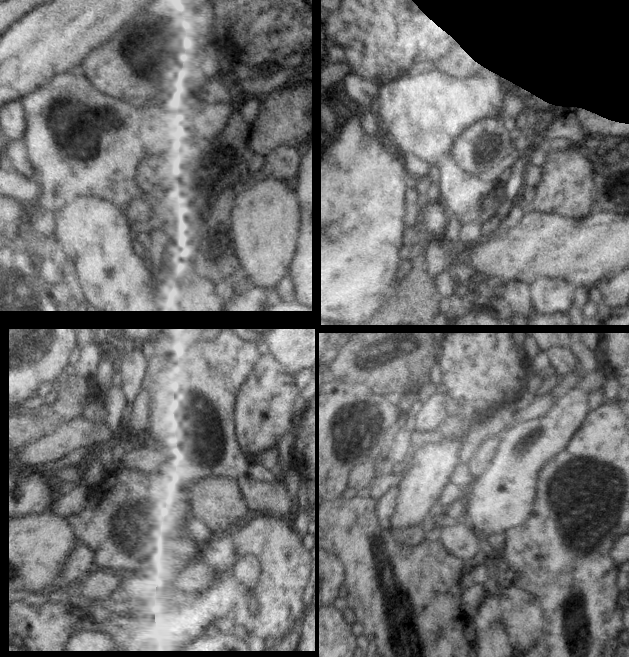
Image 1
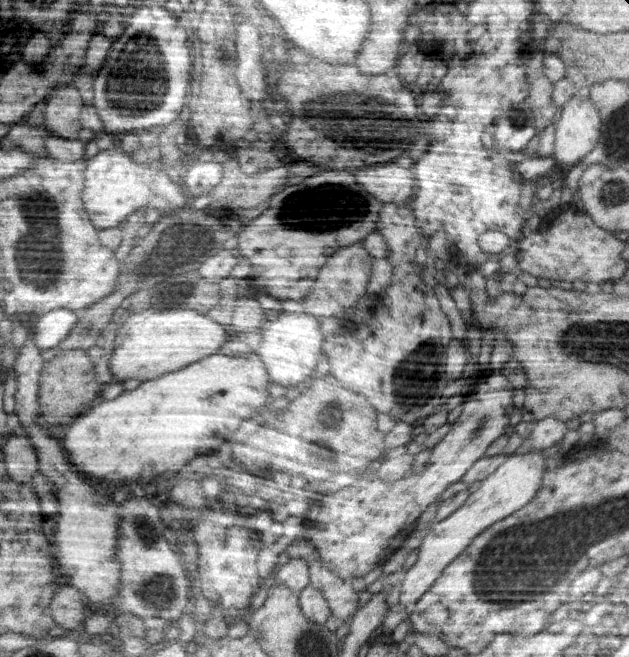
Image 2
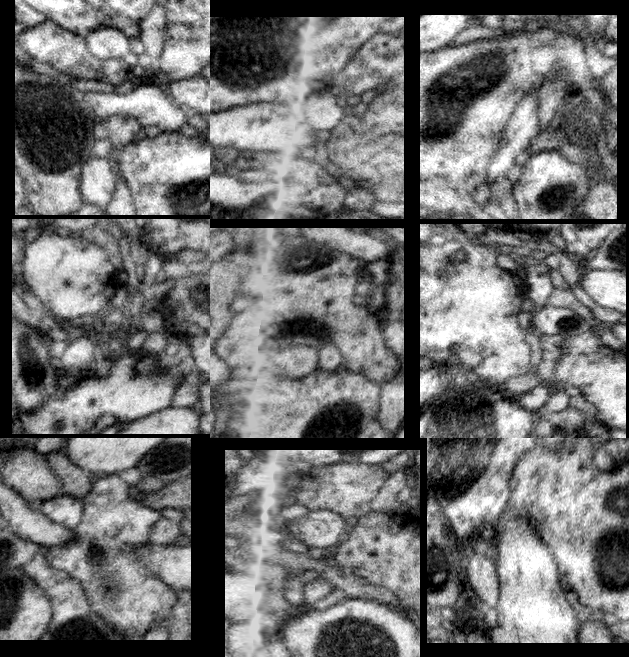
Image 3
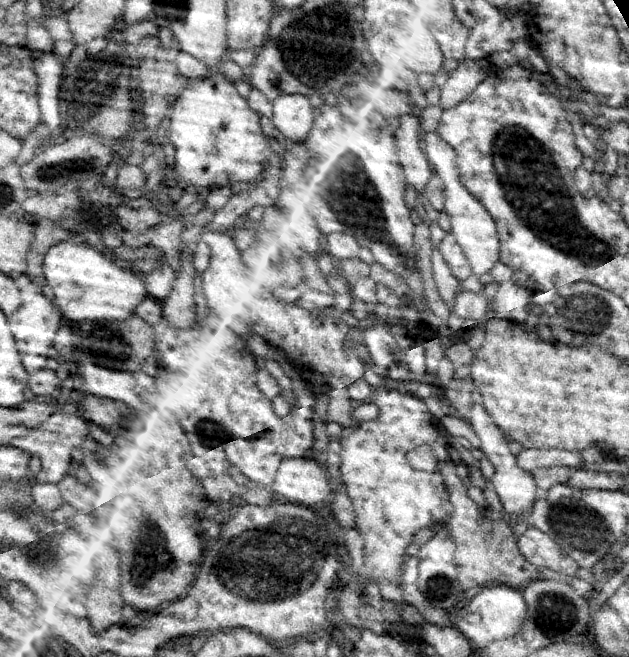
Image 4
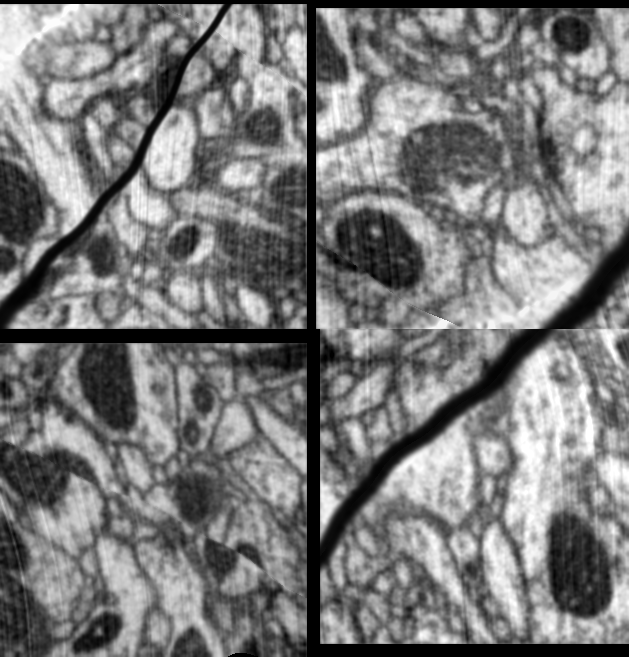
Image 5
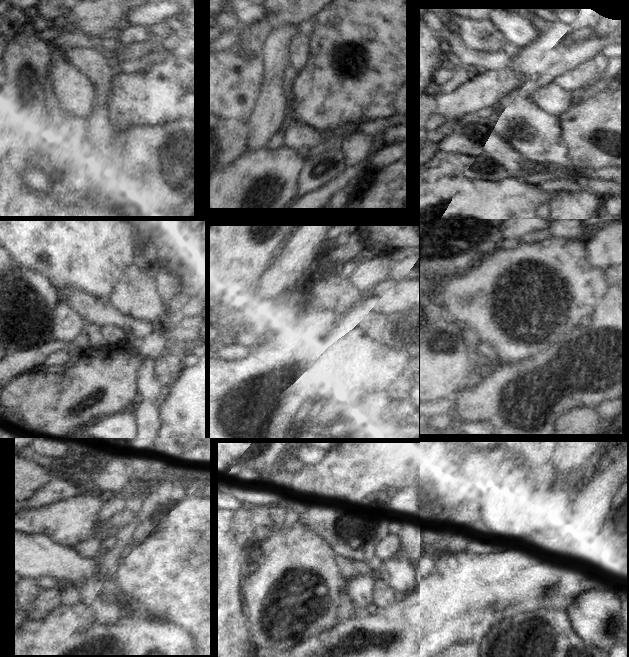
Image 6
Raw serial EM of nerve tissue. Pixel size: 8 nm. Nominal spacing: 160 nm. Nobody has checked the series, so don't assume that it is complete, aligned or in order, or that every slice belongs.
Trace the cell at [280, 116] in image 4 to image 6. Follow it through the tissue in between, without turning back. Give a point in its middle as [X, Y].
[514, 227]

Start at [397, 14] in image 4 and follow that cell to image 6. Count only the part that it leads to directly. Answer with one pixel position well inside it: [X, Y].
[554, 100]

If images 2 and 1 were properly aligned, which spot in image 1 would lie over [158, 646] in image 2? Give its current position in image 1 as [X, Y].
[529, 120]

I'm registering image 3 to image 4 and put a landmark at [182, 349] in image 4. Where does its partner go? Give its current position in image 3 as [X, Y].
[210, 422]

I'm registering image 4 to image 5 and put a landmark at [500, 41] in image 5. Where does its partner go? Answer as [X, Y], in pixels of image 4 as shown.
[387, 614]

